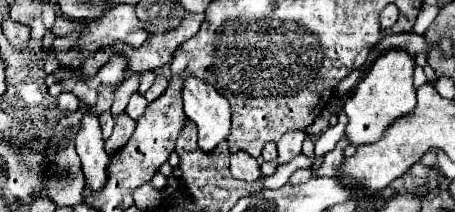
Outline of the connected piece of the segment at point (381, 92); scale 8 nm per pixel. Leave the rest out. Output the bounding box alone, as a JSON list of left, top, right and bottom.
[343,49,417,147]

